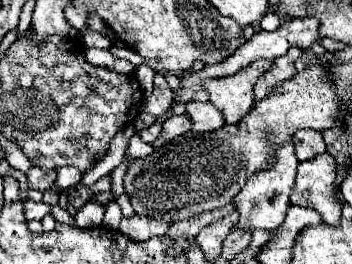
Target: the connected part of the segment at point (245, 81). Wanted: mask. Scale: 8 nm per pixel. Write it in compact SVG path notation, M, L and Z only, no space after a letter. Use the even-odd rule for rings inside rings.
M260 59L234 75L208 79L204 83L210 103L220 109L226 123L238 123L254 107L254 83L270 69L270 65L270 59Z

